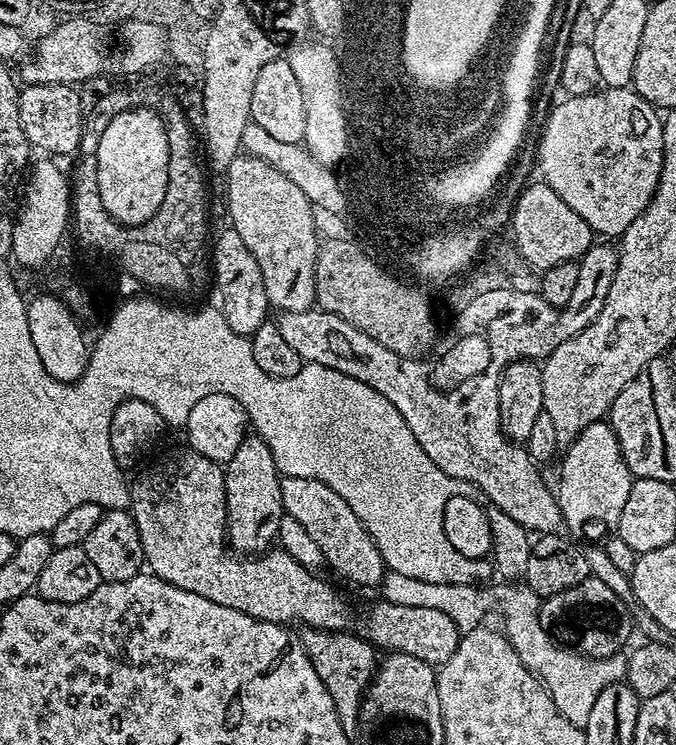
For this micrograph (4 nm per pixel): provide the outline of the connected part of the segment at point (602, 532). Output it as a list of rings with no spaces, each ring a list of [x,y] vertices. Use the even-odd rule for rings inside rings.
[[[607,422],[591,424],[578,434],[571,444],[567,445],[564,461],[560,464],[560,490],[558,499],[560,505],[563,527],[569,528],[576,536],[588,535],[596,540],[609,535],[608,528],[615,529],[620,522],[622,506],[626,506],[626,498],[630,494],[630,486],[633,475],[629,472],[626,462],[620,454],[620,447],[616,442],[616,436],[612,433],[612,425]]]

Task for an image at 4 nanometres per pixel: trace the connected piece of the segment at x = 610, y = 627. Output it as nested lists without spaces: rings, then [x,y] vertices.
[[[596,574],[588,579],[570,586],[570,590],[562,590],[562,594],[547,597],[540,605],[541,621],[549,629],[565,628],[566,631],[584,632],[584,640],[574,644],[575,651],[593,658],[612,656],[619,650],[620,644],[616,635],[620,627],[626,624],[626,608],[620,605],[616,592],[604,580],[599,580]]]

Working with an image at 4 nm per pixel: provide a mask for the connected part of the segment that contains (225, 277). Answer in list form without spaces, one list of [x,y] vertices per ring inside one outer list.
[[[235,234],[220,236],[216,240],[216,249],[210,252],[210,284],[212,280],[212,300],[210,306],[226,318],[226,326],[236,336],[250,338],[262,326],[270,315],[268,299],[262,282],[258,262],[250,250],[246,250],[246,242]]]

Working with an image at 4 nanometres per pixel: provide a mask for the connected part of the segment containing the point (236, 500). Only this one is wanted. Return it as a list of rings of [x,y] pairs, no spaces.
[[[259,438],[245,439],[224,468],[224,511],[226,513],[226,540],[237,553],[263,554],[273,547],[280,535],[280,519],[284,517],[281,477],[268,445]]]

